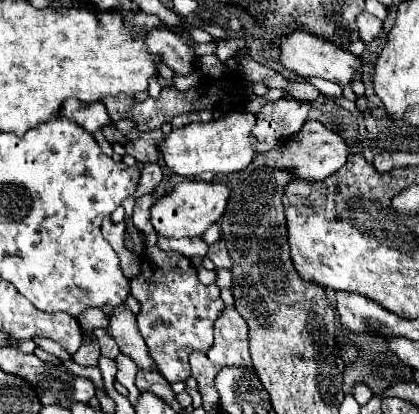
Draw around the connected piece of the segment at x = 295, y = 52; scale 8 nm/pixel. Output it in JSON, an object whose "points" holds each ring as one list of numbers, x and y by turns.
{"points":[[294,30,282,38,278,38,278,64,284,68,284,70,290,70,294,74,298,74,300,78,310,78,310,76,318,76,318,78,324,78,324,80,330,80,330,82,336,82,338,86,350,86,352,82,352,74,354,70,362,70,362,64,360,64,360,58,346,52,346,50,340,50,336,48,332,42,326,42,322,38,316,38,304,30]]}

